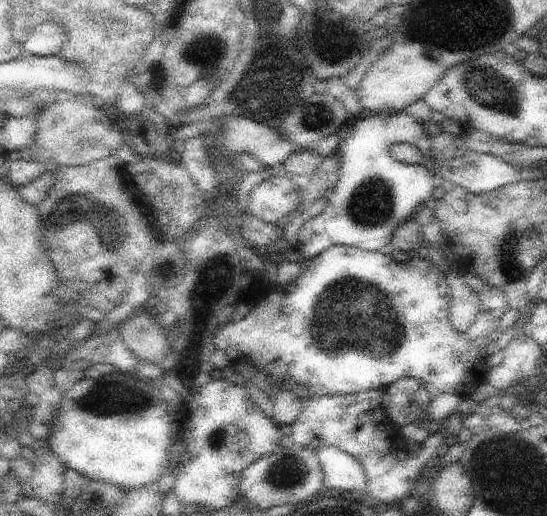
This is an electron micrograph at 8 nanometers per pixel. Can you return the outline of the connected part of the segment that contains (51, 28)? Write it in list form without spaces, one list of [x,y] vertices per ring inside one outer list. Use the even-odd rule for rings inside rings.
[[[43,22],[33,27],[25,43],[22,43],[22,48],[31,55],[60,56],[65,43],[67,43],[67,31],[63,23]]]

